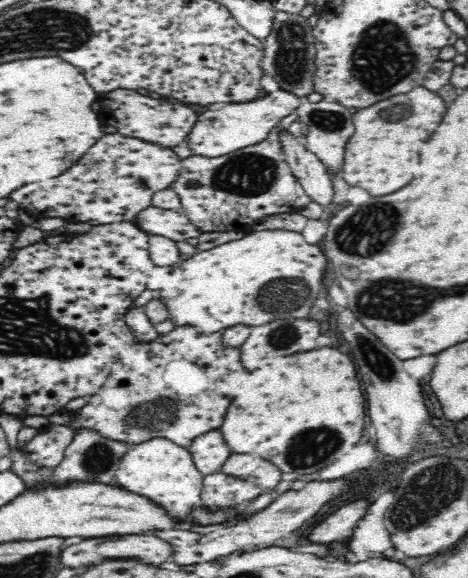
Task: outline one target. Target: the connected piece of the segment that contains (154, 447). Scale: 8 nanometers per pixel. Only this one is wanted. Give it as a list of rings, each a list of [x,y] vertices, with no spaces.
[[[156,437],[146,442],[136,443],[122,455],[116,472],[116,482],[142,494],[168,510],[170,516],[180,520],[190,520],[190,510],[194,506],[202,506],[202,474],[192,462],[192,455],[187,447],[176,445],[168,438]]]

